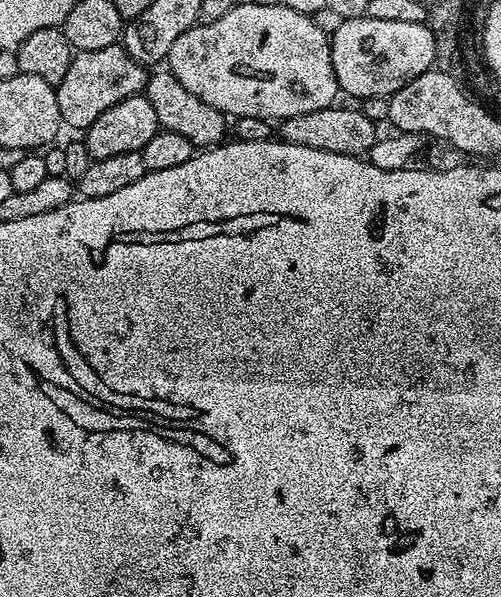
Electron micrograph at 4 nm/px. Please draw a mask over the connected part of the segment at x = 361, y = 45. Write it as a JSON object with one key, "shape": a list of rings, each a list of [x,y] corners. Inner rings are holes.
{"shape":[[[348,19],[330,36],[331,62],[341,91],[358,100],[391,96],[408,81],[429,71],[436,58],[433,32],[423,23]]]}

